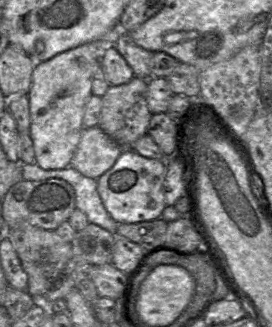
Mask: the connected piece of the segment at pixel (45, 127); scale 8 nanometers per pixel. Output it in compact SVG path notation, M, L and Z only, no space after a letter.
M119 23L101 38L85 43L68 51L62 52L50 60L37 63L32 74L31 87L28 93L30 109L29 134L33 142L36 164L43 169L63 169L71 165L71 160L80 142L83 126L83 116L86 104L92 95L92 75L94 66L98 66L104 51L115 46L119 36L125 32Z

